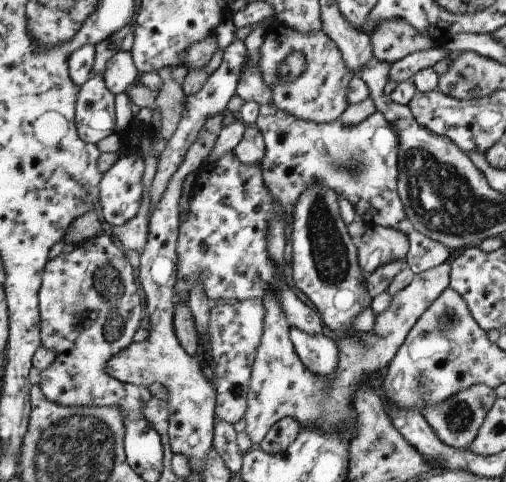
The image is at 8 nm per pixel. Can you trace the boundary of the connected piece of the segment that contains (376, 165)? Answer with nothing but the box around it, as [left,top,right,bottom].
[235,26,451,275]

